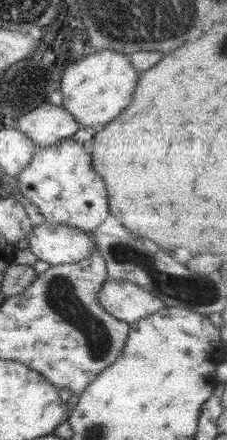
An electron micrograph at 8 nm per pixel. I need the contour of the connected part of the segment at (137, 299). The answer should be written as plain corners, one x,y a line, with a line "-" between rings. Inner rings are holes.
107,279
97,298
106,312
127,324
148,317
165,306
162,299
128,281

